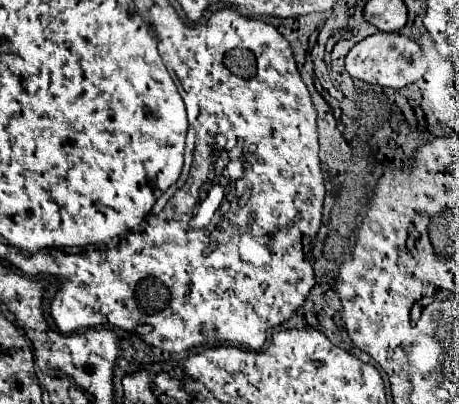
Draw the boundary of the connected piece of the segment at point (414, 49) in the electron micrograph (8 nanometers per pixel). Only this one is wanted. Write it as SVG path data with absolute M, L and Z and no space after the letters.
M377 31L375 35L369 35L363 41L359 41L347 53L345 65L349 75L361 81L367 81L371 85L381 85L381 87L393 87L393 89L401 89L409 83L415 83L425 73L421 47L413 39L401 33L383 33L383 31Z

